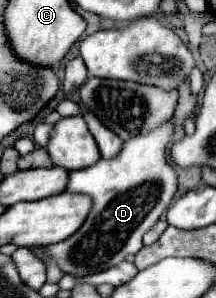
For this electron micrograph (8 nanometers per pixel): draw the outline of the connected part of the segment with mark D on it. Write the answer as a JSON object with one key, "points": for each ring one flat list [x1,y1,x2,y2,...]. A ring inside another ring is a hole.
{"points":[[168,119,150,135,128,139,114,159,98,159,86,169,70,171,68,191,90,195,94,205,84,225,72,237,46,247,64,273,80,277,100,273,124,261,126,255,140,251,142,235,160,219,176,195,178,175,166,159,172,133,174,119]]}

